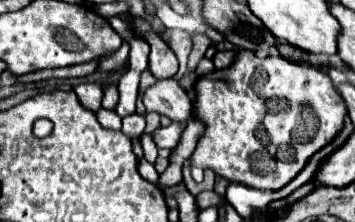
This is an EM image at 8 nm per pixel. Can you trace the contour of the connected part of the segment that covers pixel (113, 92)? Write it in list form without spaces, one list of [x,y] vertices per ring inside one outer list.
[[[108,84],[106,90],[104,90],[104,100],[102,100],[102,106],[112,110],[118,102],[118,86],[116,84]]]

